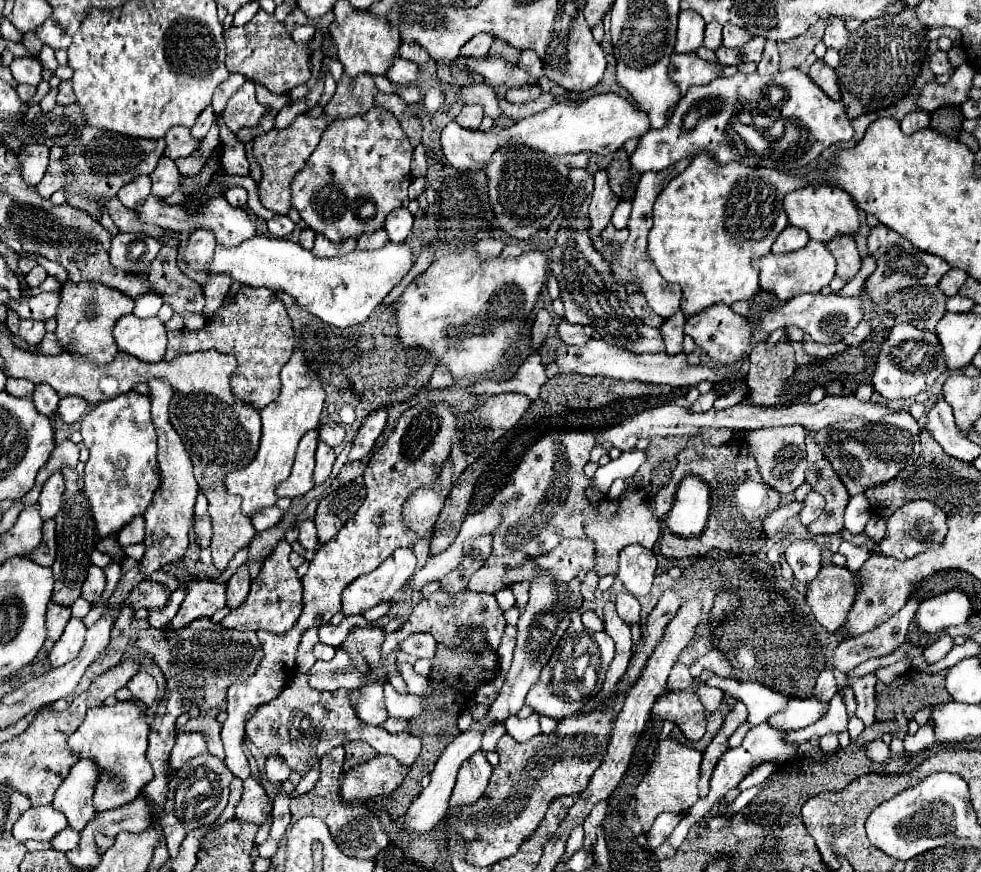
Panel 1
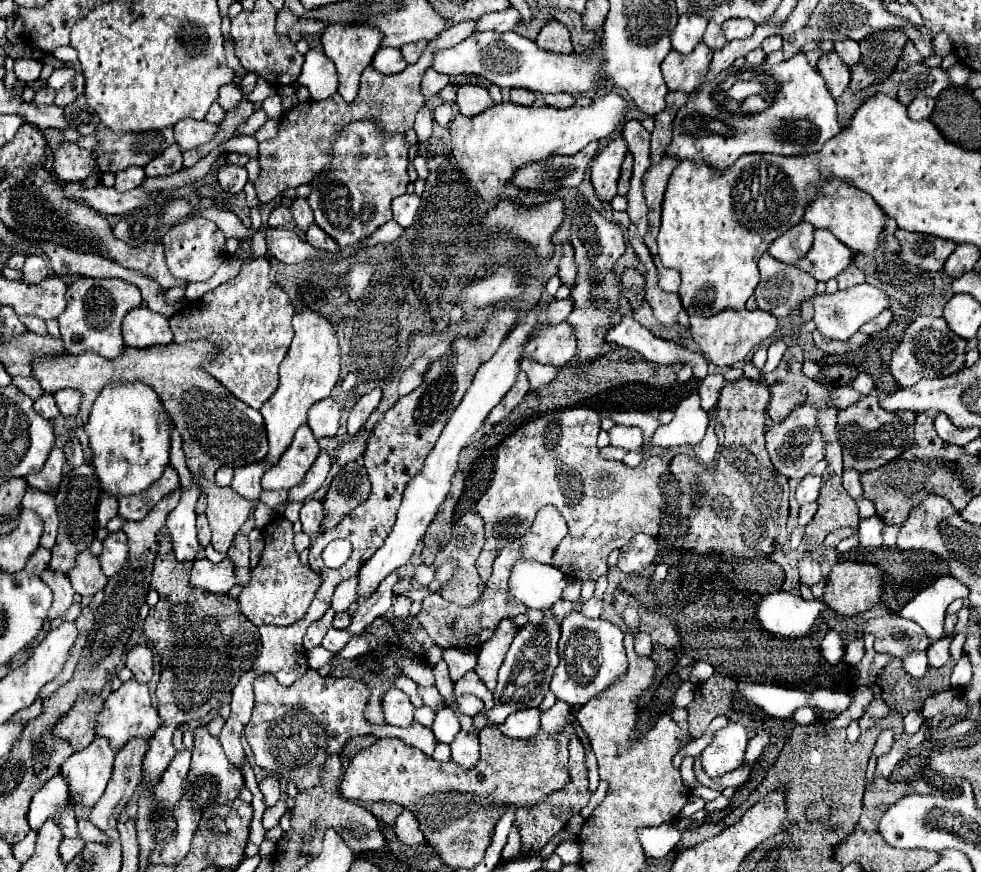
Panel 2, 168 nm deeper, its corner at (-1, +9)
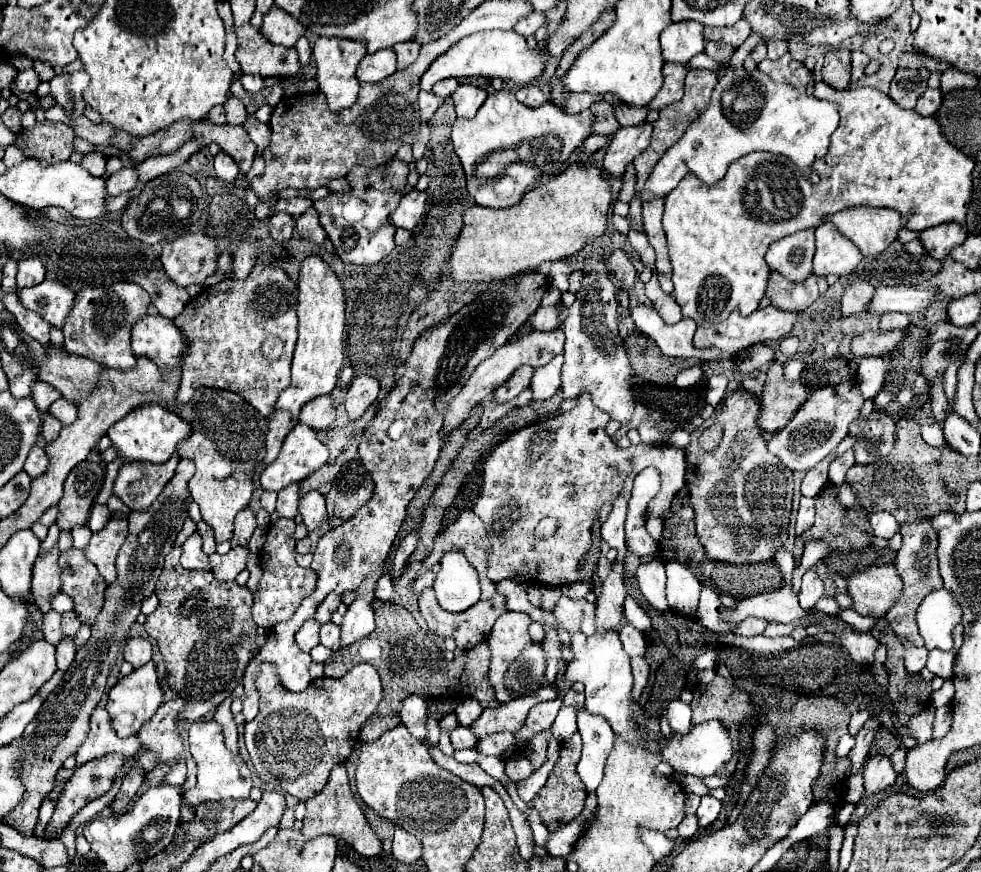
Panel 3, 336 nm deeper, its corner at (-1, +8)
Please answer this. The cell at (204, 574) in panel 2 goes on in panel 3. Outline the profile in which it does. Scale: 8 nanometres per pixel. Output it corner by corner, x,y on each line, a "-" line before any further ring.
236,546
232,548
228,554
220,556
220,554
212,554
210,562
212,562
212,574
218,580
234,580
238,572
242,572
246,568
246,560
248,560
248,548
246,546

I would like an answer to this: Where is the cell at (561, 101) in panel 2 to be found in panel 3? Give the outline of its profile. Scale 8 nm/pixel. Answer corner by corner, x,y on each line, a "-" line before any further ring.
570,94
566,100
566,112
570,114
580,114
582,110
588,110
594,102
604,100
604,96
594,96
594,94

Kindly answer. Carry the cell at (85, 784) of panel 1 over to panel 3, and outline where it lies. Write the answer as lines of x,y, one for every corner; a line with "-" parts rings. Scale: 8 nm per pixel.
98,706
90,716
90,732
76,752
76,762
84,764
90,762
92,758
100,758
102,754
110,752
118,752
130,758
132,754
136,754
136,750
140,750
138,736
118,738
110,714
106,712
106,708

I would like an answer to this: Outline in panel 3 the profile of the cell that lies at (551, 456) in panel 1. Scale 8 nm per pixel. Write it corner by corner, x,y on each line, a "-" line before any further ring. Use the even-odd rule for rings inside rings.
580,394
576,402
566,414
518,430
498,444
484,462
482,494
474,512
484,522
492,542
488,576
494,582
510,578
512,572
520,574
526,582
548,586
562,587
582,580
578,564
590,548
590,528
598,520
602,504
608,500
614,502
622,490
620,482
608,488
606,480
626,480
630,472
640,472
648,466
658,468
662,472
662,488
648,504
648,516
662,516
670,508
678,488
686,484
686,458
680,450
648,444
626,450
618,448
606,434
610,416
594,406
590,394
-
544,516
556,518
558,528
554,536
528,544
528,536
534,534

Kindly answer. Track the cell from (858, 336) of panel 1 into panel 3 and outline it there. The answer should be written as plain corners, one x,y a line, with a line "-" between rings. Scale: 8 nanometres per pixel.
888,312
882,316
880,320
880,328
882,330
892,330
892,328
906,328
910,326
912,322
912,316
910,314
904,314
904,312

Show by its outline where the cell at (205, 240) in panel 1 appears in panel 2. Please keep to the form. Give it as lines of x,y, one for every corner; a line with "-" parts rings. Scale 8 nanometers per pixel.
190,217
188,221
174,225
162,237
162,243
166,249
166,261
168,261
170,273
188,283
206,281
208,277
214,275
218,265
228,257
226,249
224,249
224,233
216,227
216,223
212,223
204,217

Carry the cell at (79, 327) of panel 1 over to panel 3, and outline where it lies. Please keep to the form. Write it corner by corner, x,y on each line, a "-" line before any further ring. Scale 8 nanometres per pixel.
118,282
110,290
104,288
84,288
76,296
76,306
66,318
62,328
64,348
70,354
78,354
104,364
106,368
130,370
136,366
136,356
130,350
130,330
134,322
148,314
150,296
144,288
134,282

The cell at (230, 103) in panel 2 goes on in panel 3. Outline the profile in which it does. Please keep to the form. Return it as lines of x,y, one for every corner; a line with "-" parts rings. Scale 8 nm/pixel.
230,96
226,100
226,104
224,104
224,110
226,110
228,124
232,124
232,126
242,126
244,124
244,120
246,120
246,108
244,108
244,104
238,98

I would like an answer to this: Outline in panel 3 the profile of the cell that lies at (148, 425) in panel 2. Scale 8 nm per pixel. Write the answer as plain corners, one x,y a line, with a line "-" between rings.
154,402
154,404
128,412
120,422
116,422
114,426
108,428
108,436
110,436
112,444
118,448
118,456
122,456
124,462
142,460
142,462
160,464
160,462
166,462
176,452
176,444
180,440
188,438
190,430
192,430
190,424
184,422
178,414
172,414

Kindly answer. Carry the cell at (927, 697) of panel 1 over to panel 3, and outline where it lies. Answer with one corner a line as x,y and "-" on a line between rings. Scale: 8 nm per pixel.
878,618
876,624
870,628
870,634
888,648
888,658
886,658
886,670
890,676
888,696
896,708
898,722
906,726
912,716
920,714
930,706
932,686
930,682
924,682
918,674
910,674
906,670
904,646
892,634
892,628
888,626
886,618

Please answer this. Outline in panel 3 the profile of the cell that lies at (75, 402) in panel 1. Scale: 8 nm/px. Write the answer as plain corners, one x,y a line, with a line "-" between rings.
66,398
56,400
56,402
48,408
48,412
50,412
54,418
58,418
58,420
62,422
62,426
70,426
70,424
76,420
76,406
70,404

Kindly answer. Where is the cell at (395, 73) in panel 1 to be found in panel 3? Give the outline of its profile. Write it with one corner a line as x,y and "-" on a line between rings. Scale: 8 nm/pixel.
378,50
360,60
356,78
358,82
380,82
382,78
396,72
396,54
394,50

